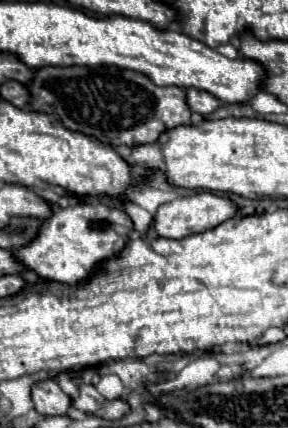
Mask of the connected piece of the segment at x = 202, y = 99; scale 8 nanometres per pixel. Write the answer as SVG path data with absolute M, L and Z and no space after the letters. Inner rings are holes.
M187 88L187 104L193 112L203 114L203 116L207 116L219 108L219 100L215 96L211 96L209 92L197 90L197 88Z

